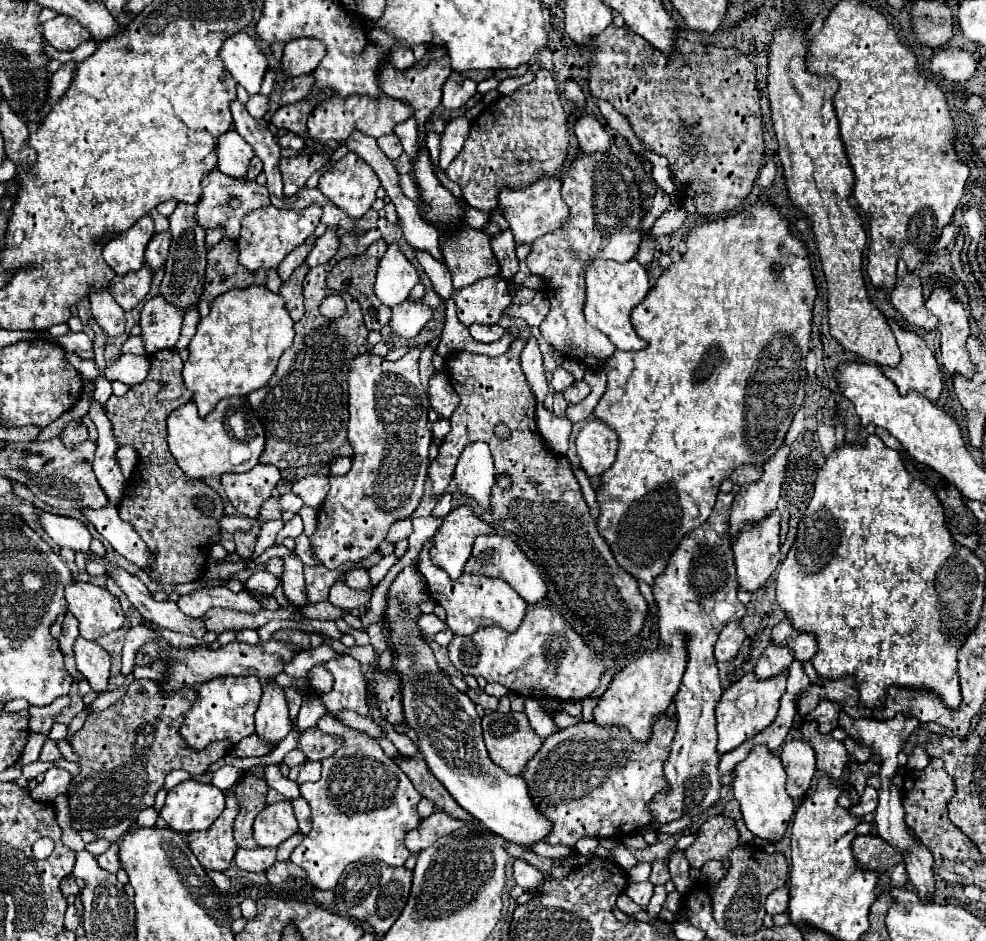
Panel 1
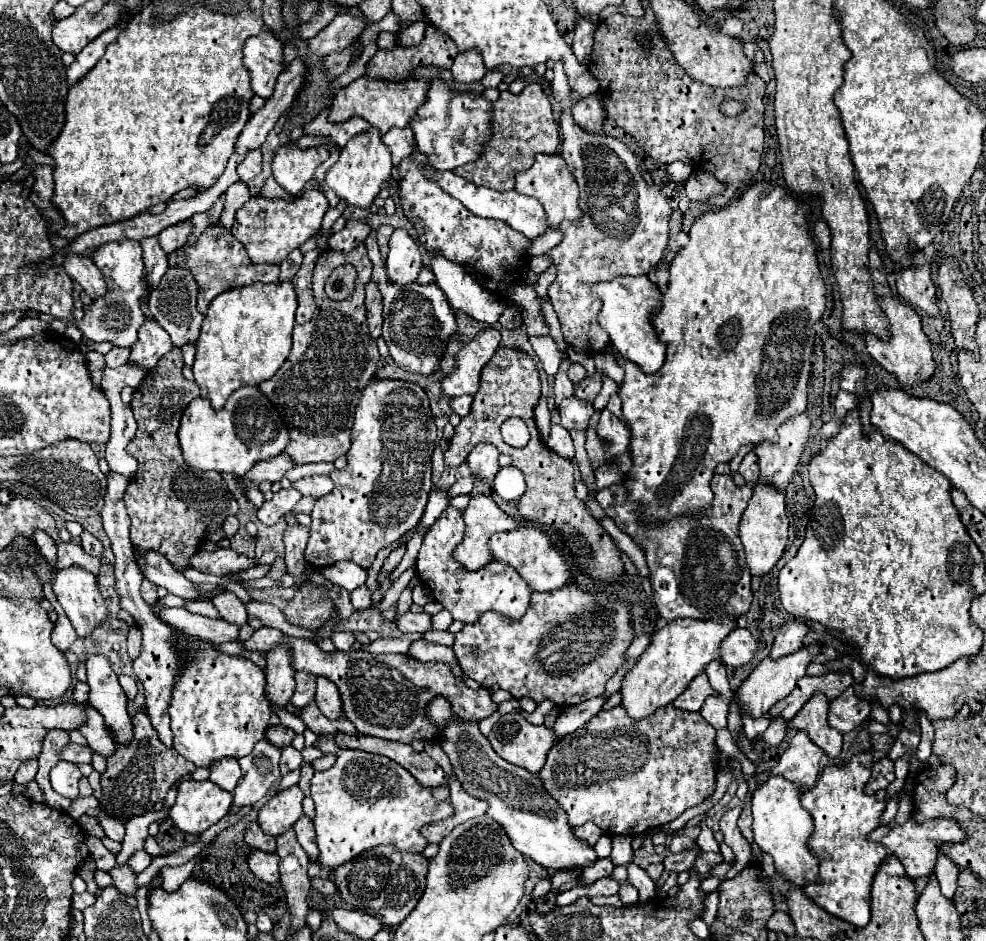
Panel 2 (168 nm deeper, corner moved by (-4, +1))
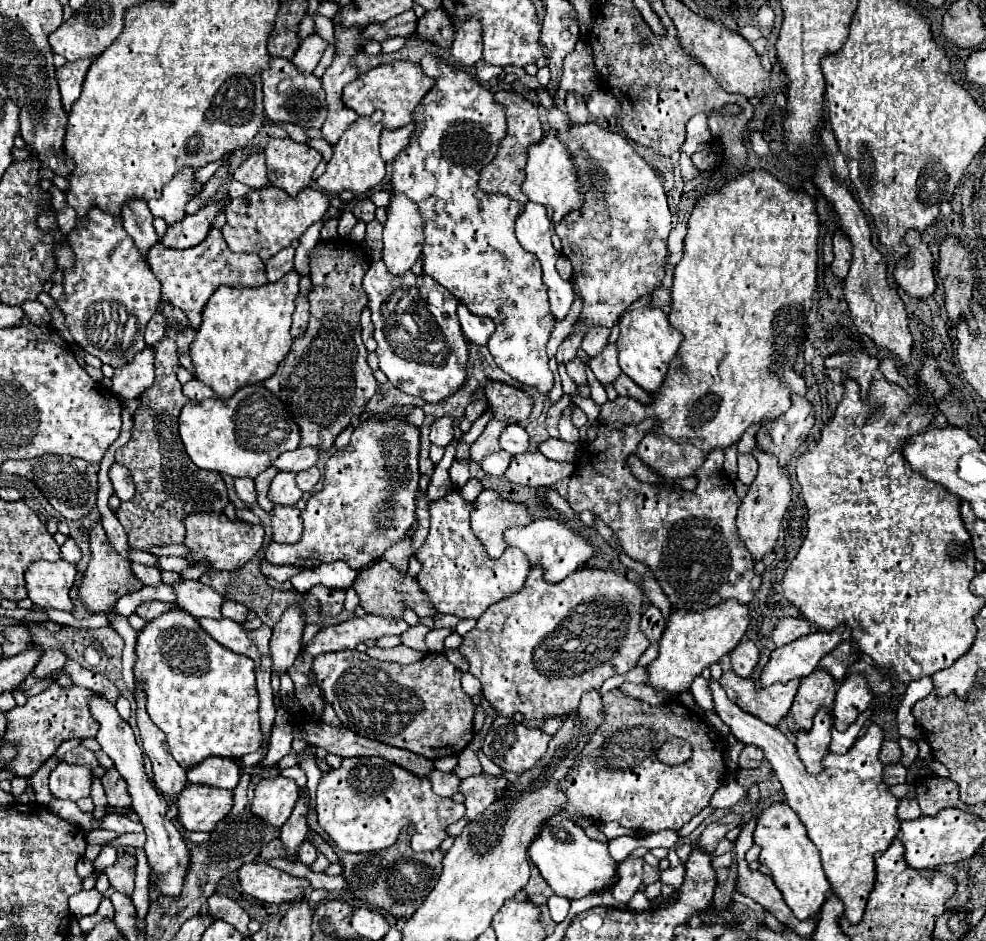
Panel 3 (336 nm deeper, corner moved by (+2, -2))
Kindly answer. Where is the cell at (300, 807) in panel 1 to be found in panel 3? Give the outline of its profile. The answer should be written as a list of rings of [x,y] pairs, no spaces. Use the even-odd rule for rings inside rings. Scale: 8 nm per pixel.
[[[303,841],[303,843],[301,843],[301,849],[297,851],[297,857],[299,857],[301,863],[311,865],[311,863],[317,859],[317,851],[315,851],[315,847],[313,847],[309,841]]]

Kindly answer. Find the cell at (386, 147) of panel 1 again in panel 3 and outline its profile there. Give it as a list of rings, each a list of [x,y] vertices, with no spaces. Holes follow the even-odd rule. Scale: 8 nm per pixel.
[[[413,123],[405,125],[405,127],[399,127],[399,129],[393,129],[393,131],[383,131],[381,133],[381,157],[389,163],[393,161],[407,145],[409,145],[409,139],[413,135]]]

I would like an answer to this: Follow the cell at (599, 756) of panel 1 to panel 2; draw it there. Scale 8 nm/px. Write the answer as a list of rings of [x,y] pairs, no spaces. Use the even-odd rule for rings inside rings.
[[[673,704],[659,708],[649,718],[643,718],[629,732],[629,716],[621,706],[607,712],[599,712],[585,726],[559,738],[551,752],[547,754],[545,766],[539,770],[539,780],[543,788],[557,800],[557,804],[567,812],[571,828],[579,828],[585,822],[597,824],[607,836],[641,836],[659,828],[687,808],[697,806],[715,790],[715,764],[711,764],[711,754],[715,748],[715,728],[703,720],[699,712],[685,712]],[[695,768],[695,782],[683,782],[691,776]]]

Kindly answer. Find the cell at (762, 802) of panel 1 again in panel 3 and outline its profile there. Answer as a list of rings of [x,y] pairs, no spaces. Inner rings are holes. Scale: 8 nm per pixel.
[[[773,803],[759,815],[753,841],[761,847],[759,861],[769,867],[771,877],[777,889],[783,893],[783,899],[791,907],[793,915],[801,921],[815,919],[821,913],[819,909],[825,903],[831,887],[821,867],[819,851],[817,847],[813,847],[811,839],[807,837],[805,825],[797,817],[797,813],[787,803]]]

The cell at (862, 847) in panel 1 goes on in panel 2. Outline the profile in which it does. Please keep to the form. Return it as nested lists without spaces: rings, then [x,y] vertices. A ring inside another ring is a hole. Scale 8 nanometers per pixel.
[[[911,818],[903,826],[879,826],[879,828],[875,828],[869,834],[869,840],[877,842],[877,844],[883,844],[889,850],[889,854],[899,858],[901,864],[903,864],[903,858],[905,858],[905,852],[907,852],[907,864],[903,864],[903,868],[905,868],[907,876],[915,880],[915,878],[927,876],[933,870],[941,842],[961,842],[961,840],[965,840],[965,832],[957,826],[955,820],[949,820],[949,818],[929,820],[925,824],[917,824]]]

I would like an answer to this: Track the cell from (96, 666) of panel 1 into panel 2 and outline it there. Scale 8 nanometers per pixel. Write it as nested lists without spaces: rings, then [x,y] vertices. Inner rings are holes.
[[[103,654],[89,656],[85,666],[87,666],[87,684],[91,688],[89,704],[101,712],[101,716],[105,718],[105,726],[115,732],[117,740],[121,744],[127,744],[131,740],[131,718],[129,718],[129,712],[127,712],[127,696],[119,686],[117,674],[111,670],[111,664],[109,664],[107,656],[103,656]]]

